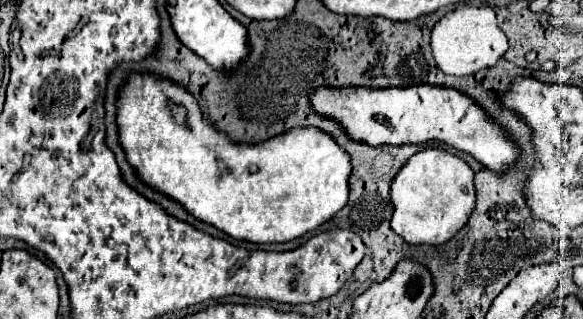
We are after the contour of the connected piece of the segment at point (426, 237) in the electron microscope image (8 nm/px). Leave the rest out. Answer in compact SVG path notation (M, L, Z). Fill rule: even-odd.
M423 149L413 155L391 183L395 205L391 229L411 245L441 245L455 237L475 209L475 173L459 157L443 149Z

